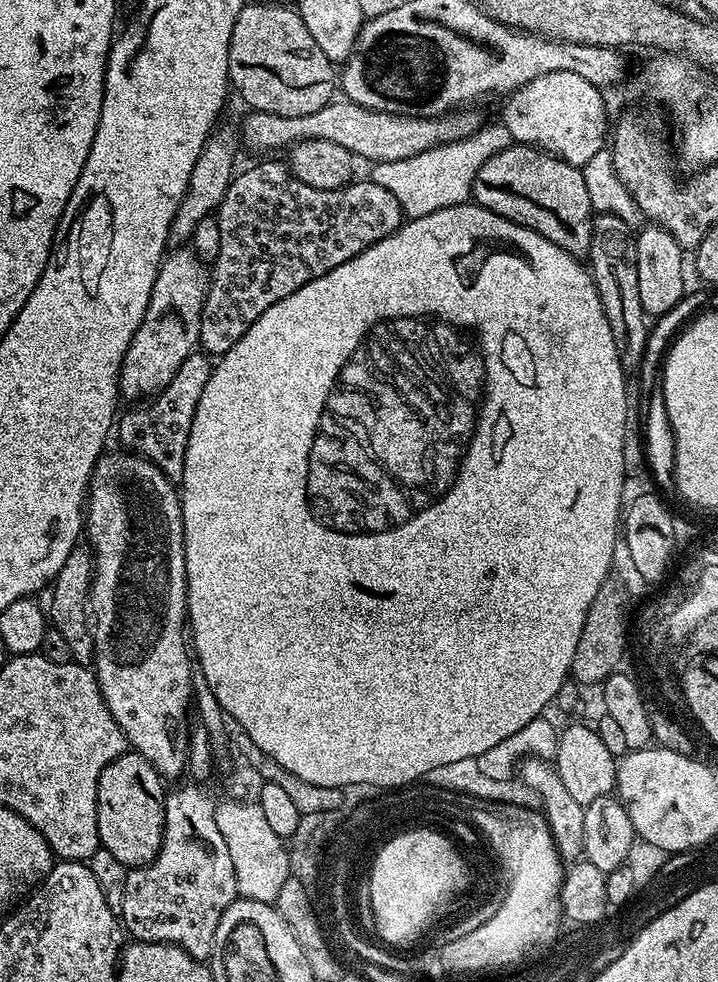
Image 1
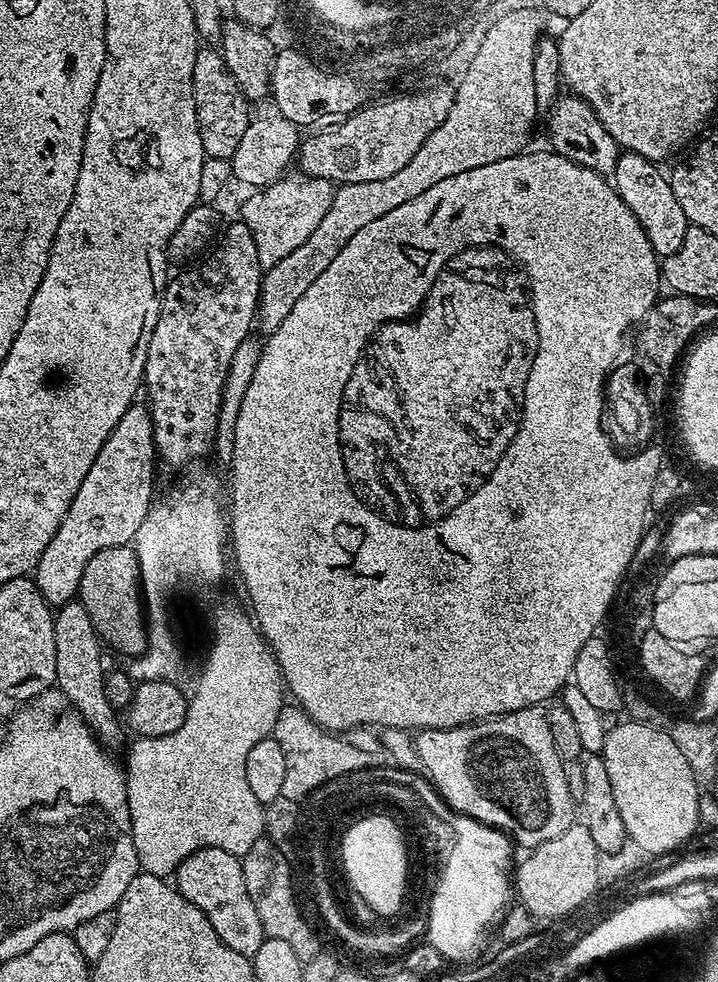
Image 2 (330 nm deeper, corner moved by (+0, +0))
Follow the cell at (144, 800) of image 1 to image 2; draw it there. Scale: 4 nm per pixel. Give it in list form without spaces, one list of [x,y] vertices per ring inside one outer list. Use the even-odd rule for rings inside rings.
[[[78,601],[61,605],[52,617],[54,622],[54,670],[56,671],[55,687],[64,693],[69,705],[79,712],[80,717],[88,723],[88,729],[93,736],[109,750],[115,750],[123,742],[120,733],[122,720],[118,717],[117,709],[106,702],[106,686],[104,685],[105,645],[96,632],[94,622],[90,622],[90,614]]]

